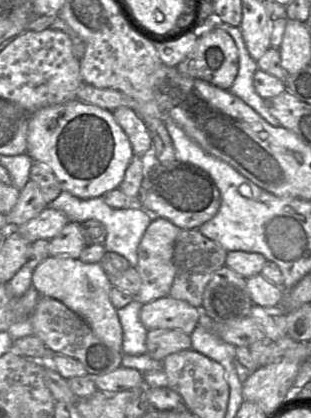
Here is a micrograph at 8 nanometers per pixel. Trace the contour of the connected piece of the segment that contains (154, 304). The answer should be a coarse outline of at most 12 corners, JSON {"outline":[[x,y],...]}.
{"outline":[[170,297],[143,304],[147,330],[190,335],[201,309]]}

